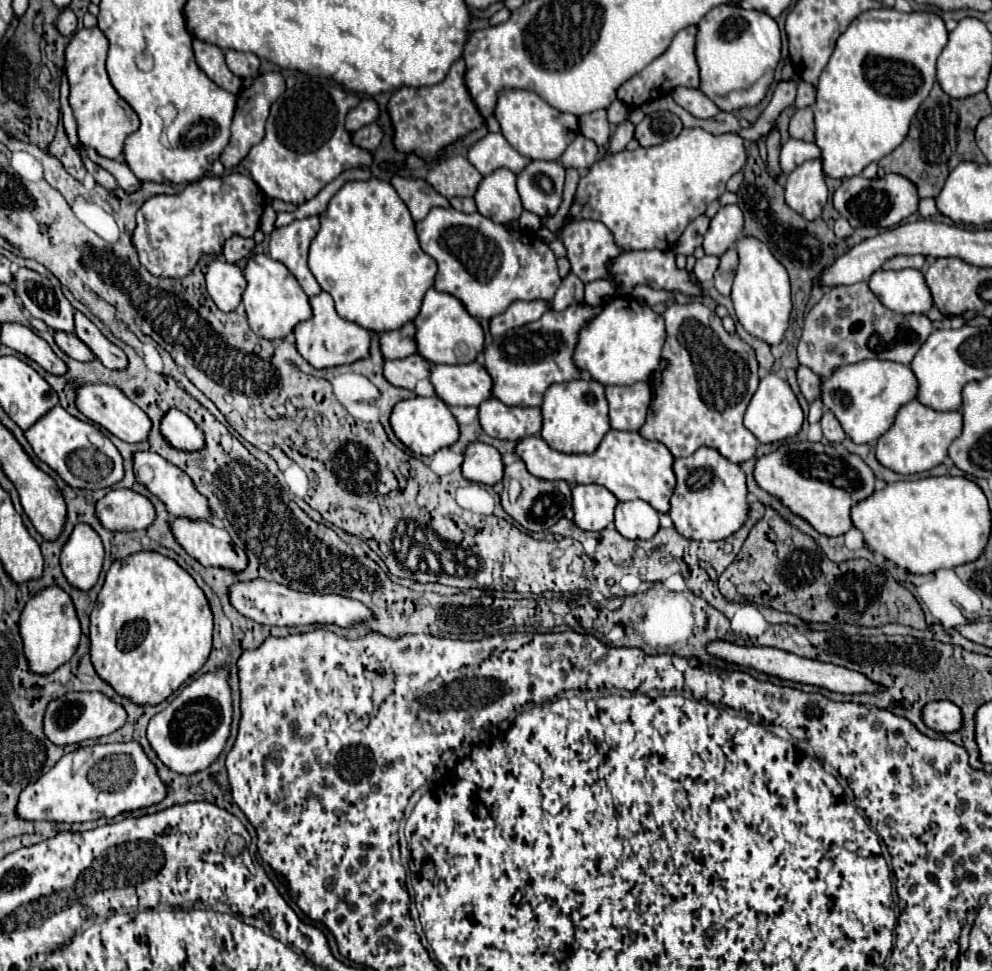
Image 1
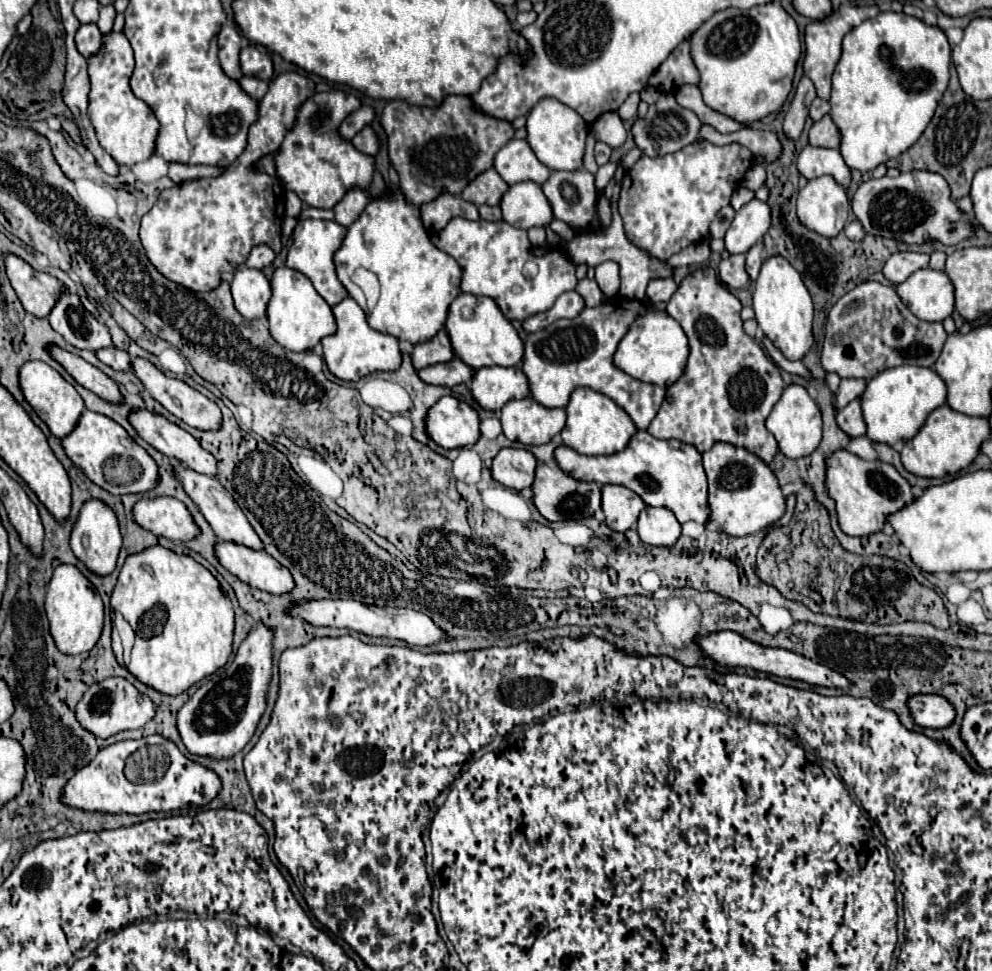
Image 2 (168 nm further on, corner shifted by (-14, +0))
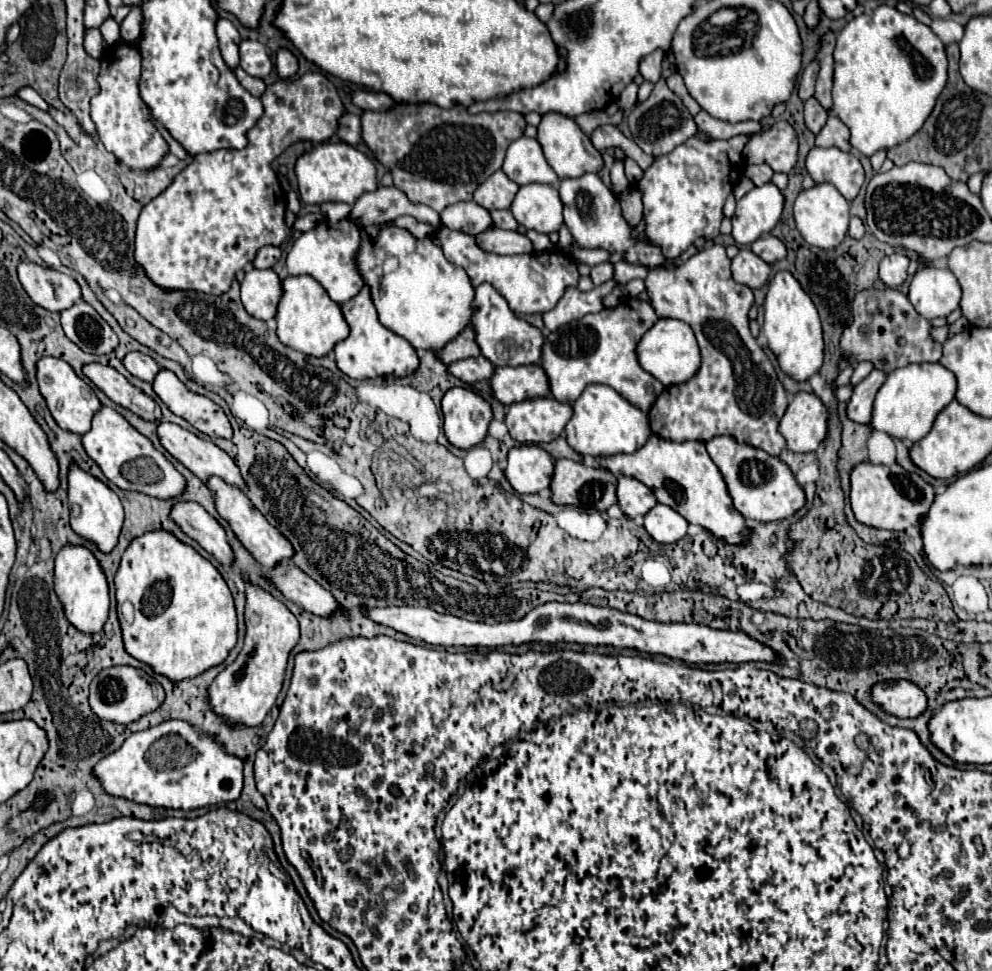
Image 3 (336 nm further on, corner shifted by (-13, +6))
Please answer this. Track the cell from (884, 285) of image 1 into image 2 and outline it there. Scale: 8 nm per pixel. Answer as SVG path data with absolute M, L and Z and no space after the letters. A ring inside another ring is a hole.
M919 269L901 285L895 285L895 291L909 311L923 321L943 321L955 309L955 289L943 271Z

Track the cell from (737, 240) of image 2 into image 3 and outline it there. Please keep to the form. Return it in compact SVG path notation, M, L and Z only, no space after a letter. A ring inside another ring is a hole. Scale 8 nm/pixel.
M766 183L754 187L736 203L732 217L732 237L738 245L750 245L758 237L770 233L780 219L784 197L776 185Z

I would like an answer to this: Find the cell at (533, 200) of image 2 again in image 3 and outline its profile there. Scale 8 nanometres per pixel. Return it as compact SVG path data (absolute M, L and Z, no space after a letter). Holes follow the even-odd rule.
M522 185L510 205L510 211L514 219L526 229L550 233L558 231L562 225L562 203L554 185Z

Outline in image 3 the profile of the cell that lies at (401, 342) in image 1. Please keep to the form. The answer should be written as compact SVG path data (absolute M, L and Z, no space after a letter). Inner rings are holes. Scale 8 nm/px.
M470 327L462 329L462 333L458 337L454 337L448 345L444 345L438 351L438 357L446 365L454 363L454 361L460 361L460 359L466 359L466 357L476 357L476 355L480 355L480 349L474 341L474 331Z

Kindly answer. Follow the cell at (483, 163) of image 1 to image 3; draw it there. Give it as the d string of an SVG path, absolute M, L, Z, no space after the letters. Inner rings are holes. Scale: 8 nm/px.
M526 135L510 143L502 171L518 185L526 185L526 183L556 185L560 181L554 169L546 163L540 143Z

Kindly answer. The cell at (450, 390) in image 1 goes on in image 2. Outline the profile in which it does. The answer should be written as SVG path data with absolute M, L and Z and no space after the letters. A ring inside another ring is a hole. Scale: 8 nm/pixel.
M483 367L475 373L471 393L489 411L499 411L507 401L531 395L527 375L521 367Z

